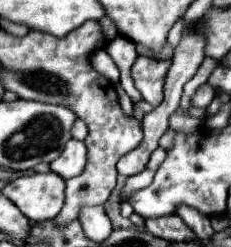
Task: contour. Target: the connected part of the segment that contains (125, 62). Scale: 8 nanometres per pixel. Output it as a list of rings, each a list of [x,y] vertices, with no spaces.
[[[115,37],[111,41],[111,45],[107,45],[107,53],[113,57],[113,61],[117,63],[119,71],[121,71],[121,87],[127,91],[127,95],[131,97],[133,103],[143,101],[141,93],[135,89],[133,79],[131,79],[131,65],[137,59],[137,51],[135,51],[135,43],[125,39],[125,37]]]

